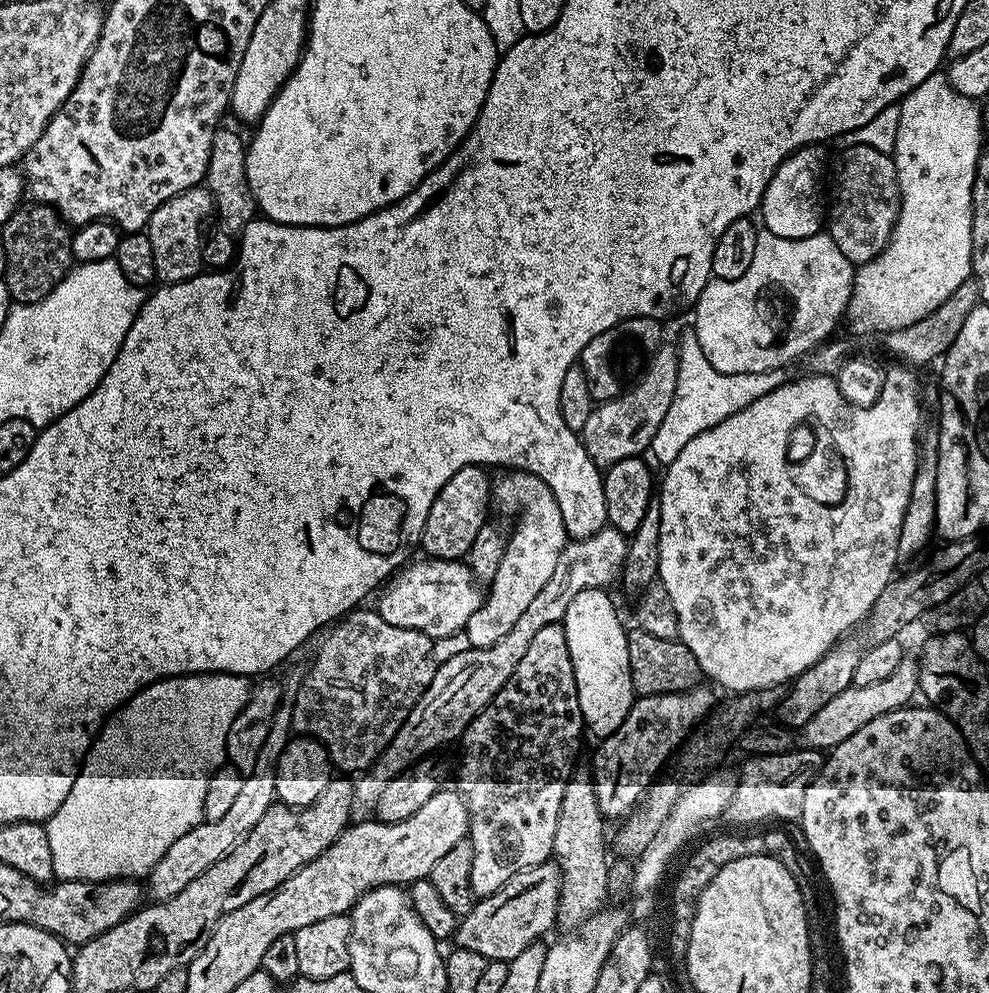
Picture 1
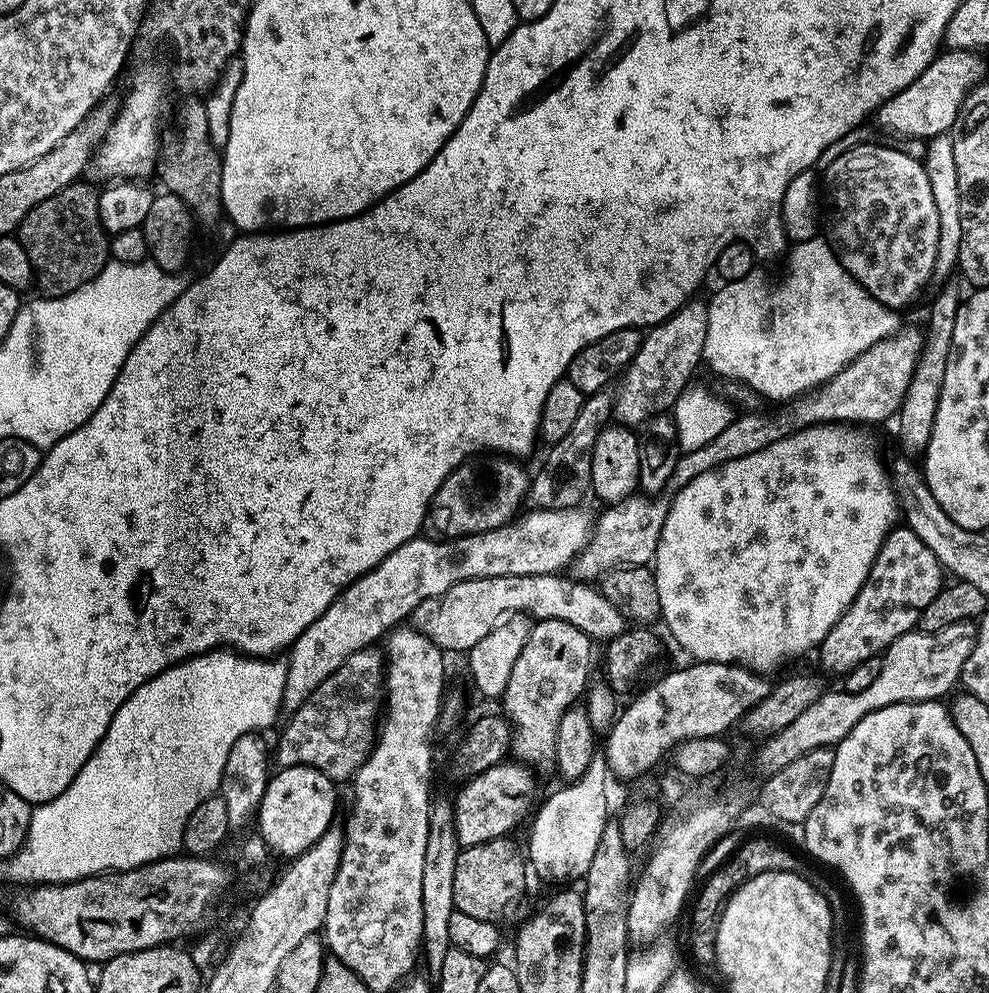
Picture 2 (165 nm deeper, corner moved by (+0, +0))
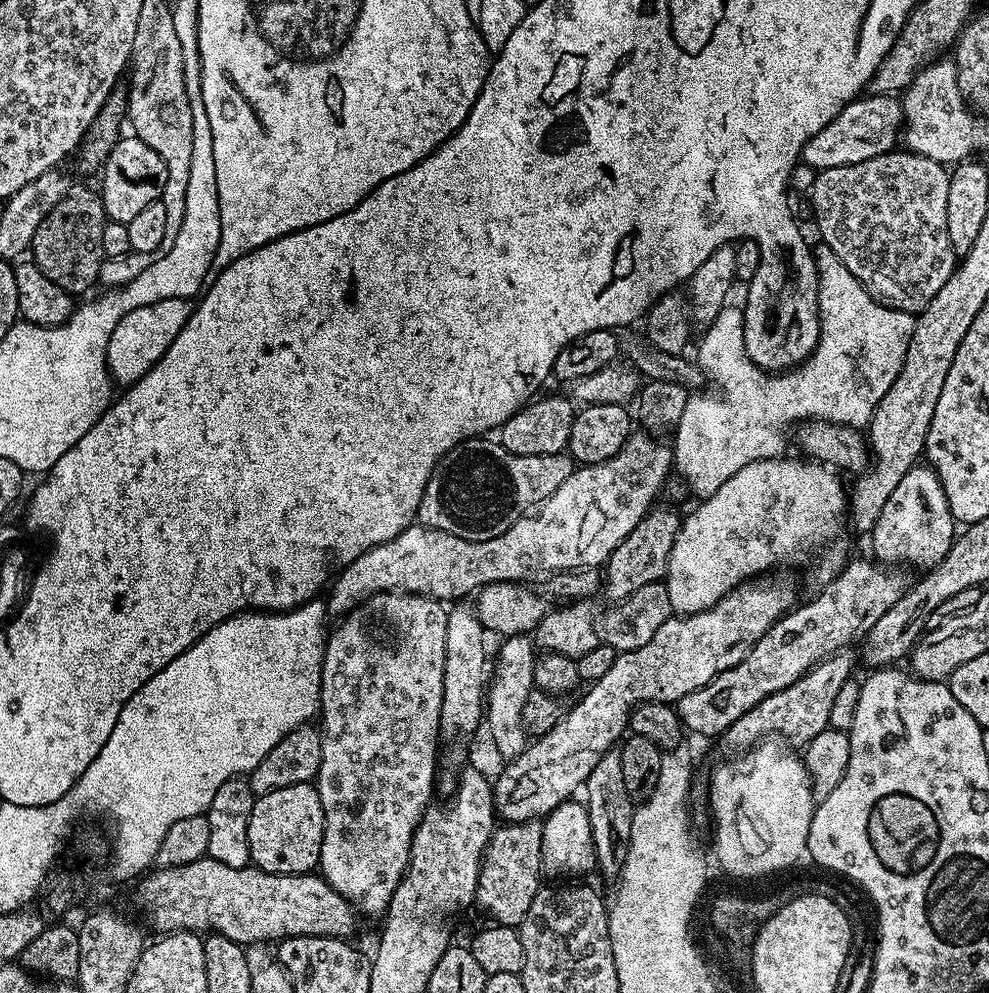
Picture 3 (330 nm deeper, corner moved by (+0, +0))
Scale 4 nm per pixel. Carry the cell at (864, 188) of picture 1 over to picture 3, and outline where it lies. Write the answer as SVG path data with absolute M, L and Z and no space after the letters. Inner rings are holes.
M893 150L850 166L819 169L810 191L812 212L820 227L823 243L858 278L858 282L886 308L919 314L930 298L946 286L946 278L956 269L958 257L950 246L946 230L946 197L950 172L945 165L907 150Z

